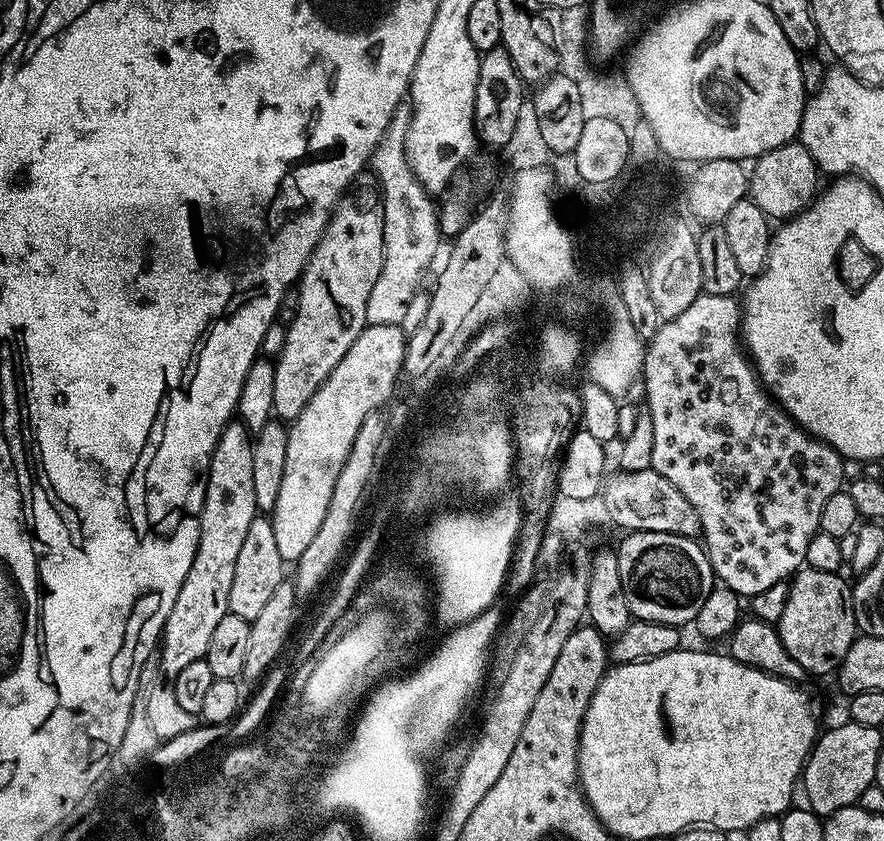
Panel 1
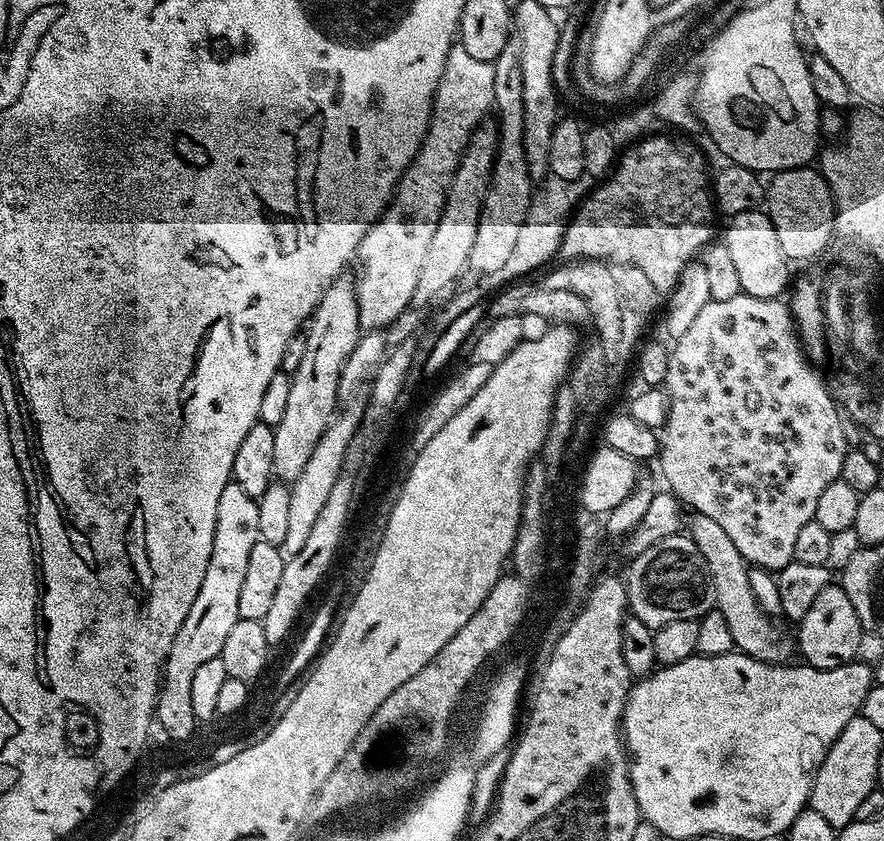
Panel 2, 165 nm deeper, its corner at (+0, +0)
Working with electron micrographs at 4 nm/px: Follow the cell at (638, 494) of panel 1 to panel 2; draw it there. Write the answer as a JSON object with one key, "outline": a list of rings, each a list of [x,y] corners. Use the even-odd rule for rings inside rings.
{"outline":[[[695,513],[688,522],[688,535],[698,546],[707,562],[711,582],[714,583],[717,611],[729,623],[733,647],[756,661],[789,663],[796,654],[796,638],[775,617],[766,615],[757,605],[748,574],[749,565],[739,553],[737,546],[728,537],[718,522],[700,513]]]}

